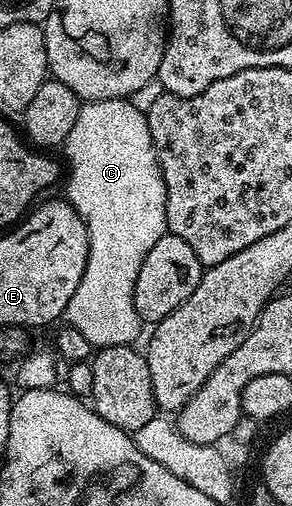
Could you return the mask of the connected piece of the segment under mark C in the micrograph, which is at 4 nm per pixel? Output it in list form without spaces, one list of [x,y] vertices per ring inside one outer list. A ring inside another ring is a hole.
[[[125,98],[84,101],[77,112],[77,121],[61,147],[67,153],[65,182],[67,178],[66,201],[79,213],[87,229],[89,256],[81,284],[73,292],[65,315],[66,325],[84,332],[93,333],[96,347],[130,346],[136,340],[141,319],[133,304],[133,288],[137,284],[137,272],[149,256],[149,248],[161,240],[167,229],[167,189],[161,176],[159,161],[155,155],[153,136],[149,136],[146,113],[134,106],[134,101]]]

